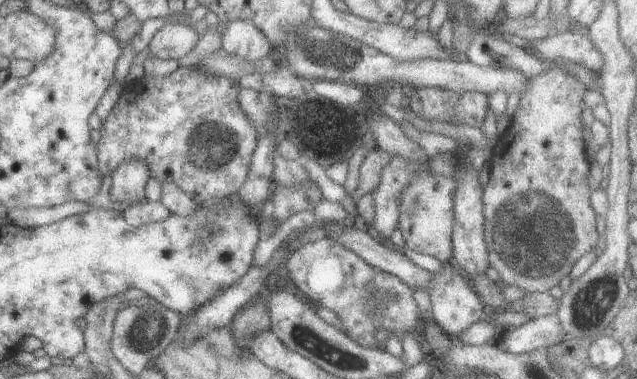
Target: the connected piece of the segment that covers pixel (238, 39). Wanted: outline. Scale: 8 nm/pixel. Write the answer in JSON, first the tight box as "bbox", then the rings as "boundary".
{"bbox":[219,19,273,63],"boundary":[[[230,19],[219,35],[224,52],[251,63],[273,53],[265,35],[247,19]]]}

